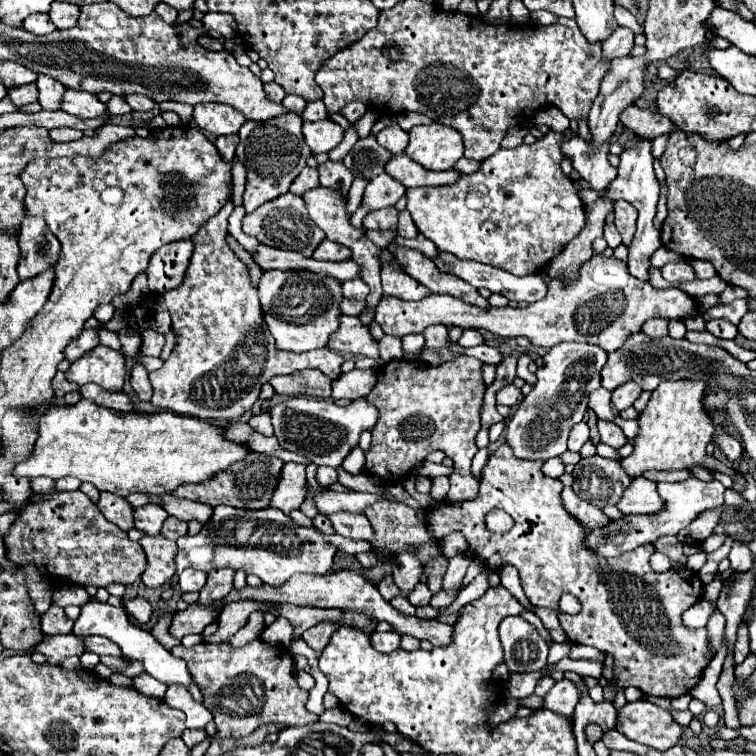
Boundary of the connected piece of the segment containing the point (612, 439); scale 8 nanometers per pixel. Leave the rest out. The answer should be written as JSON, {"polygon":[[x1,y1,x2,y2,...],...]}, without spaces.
{"polygon":[[597,420,597,430,599,430,599,438,601,442,613,446,613,448,619,448,627,442,625,434,621,432,621,428,615,424,615,422,605,422,605,420]]}

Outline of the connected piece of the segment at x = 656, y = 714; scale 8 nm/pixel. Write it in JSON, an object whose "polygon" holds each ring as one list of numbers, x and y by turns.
{"polygon":[[649,700,627,702,617,716,617,730,639,744,659,750,675,746,683,734,671,712]]}

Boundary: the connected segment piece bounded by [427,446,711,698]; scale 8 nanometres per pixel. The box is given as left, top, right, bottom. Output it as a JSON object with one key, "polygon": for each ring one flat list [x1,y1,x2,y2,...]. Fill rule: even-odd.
{"polygon":[[507,446,499,448,487,460,481,472,479,496,475,500,465,504,445,502,439,508,427,510,427,524,435,528,435,538,441,540,445,534,459,530,467,538,469,546,477,550,477,558,487,568,499,570,501,564,513,564,519,570,525,596,535,606,545,606,559,612,559,598,565,592,573,594,581,602,581,612,575,616,559,612,561,628,565,630,571,642,587,644,611,654,615,658,615,680,619,682,619,686,635,686,645,696,677,698,681,694,687,694,699,682,705,666,711,660,711,654,707,650,707,630,689,630,681,626,681,614,703,596,703,584,697,572,689,568,667,570,661,574,653,572,649,566,649,558,653,554,651,544,639,546,627,552,627,556,619,556,615,560,599,560,597,556,591,556,591,552,583,548,583,536,587,534,587,530,577,524,577,520,569,516,559,504,559,492,563,490,561,482,547,478,541,472,541,466,541,460,519,460],[497,508,505,510,515,520,515,526,505,534,495,534,485,526,485,516]]}

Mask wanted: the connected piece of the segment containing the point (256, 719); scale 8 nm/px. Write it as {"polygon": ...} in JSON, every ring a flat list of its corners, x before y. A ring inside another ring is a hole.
{"polygon":[[253,640,241,648,233,648,231,644,207,644,201,642,193,648,175,646,171,648,173,656,179,656,187,662,187,668,191,668,191,676,195,676,195,682,205,698,205,706,213,714,213,722,219,730,219,738,241,738,249,736,253,730,257,730,261,724,285,724,285,726,301,726,317,722,319,716,311,714,305,708,305,702,309,698,309,692,299,688,295,682,295,668,293,668,293,656,283,646,271,646,263,640]]}

